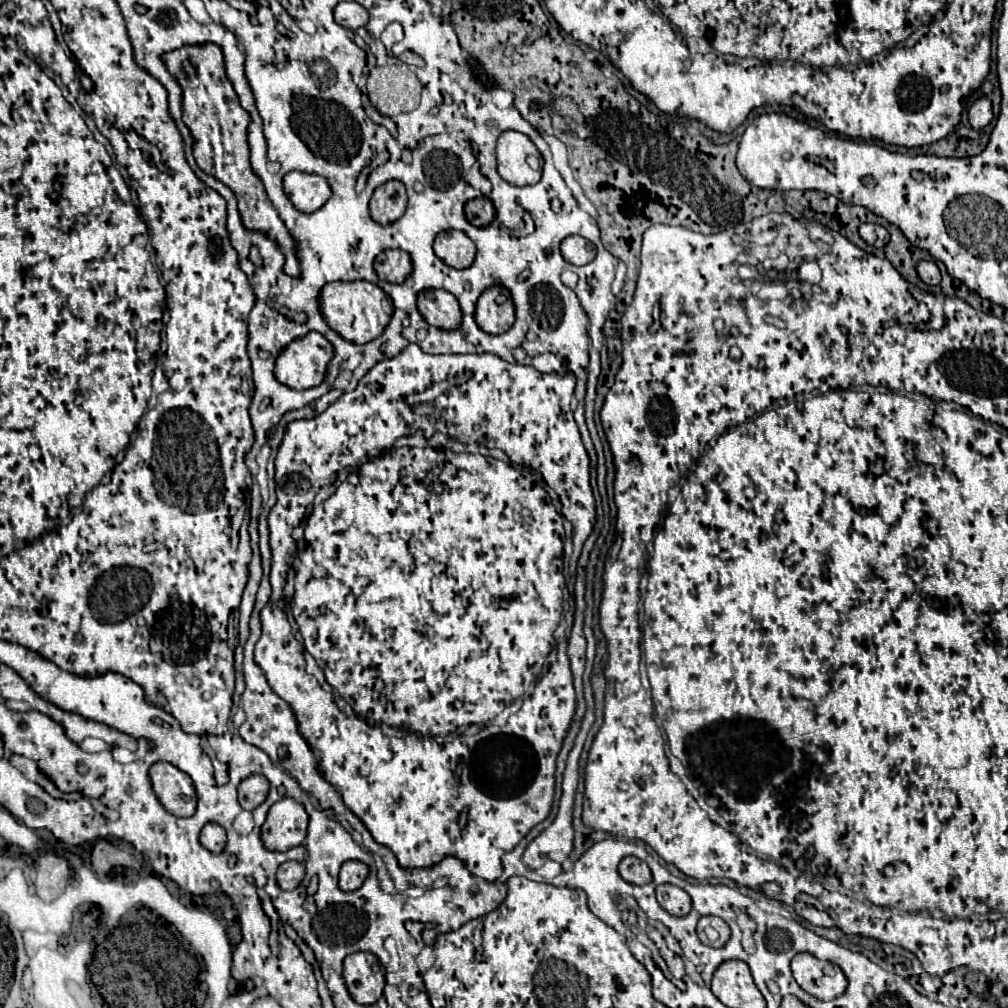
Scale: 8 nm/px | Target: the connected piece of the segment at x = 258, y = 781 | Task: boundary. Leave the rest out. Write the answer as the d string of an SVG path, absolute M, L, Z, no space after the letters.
M264 775L246 777L238 787L238 801L240 801L242 809L252 811L260 803L264 803L266 795L268 795L268 787L270 787L270 783L268 783L268 779Z

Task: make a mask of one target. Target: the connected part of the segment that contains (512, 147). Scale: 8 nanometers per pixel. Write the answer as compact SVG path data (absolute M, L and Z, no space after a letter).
M504 131L496 145L498 175L510 185L534 185L542 177L540 151L536 145L518 131Z

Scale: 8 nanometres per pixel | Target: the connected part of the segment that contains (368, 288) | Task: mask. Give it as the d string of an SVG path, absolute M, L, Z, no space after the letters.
M368 281L328 283L320 293L320 309L328 325L352 343L368 343L380 337L392 319L392 309L386 293L378 285Z

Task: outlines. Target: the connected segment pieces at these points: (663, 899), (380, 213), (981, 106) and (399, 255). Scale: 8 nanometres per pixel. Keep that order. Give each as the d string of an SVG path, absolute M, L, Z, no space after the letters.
M670 883L656 887L656 899L670 915L686 915L692 909L690 895Z
M386 181L380 185L370 199L372 219L386 225L402 217L406 211L406 187L402 181Z
M980 97L968 109L968 121L977 130L983 129L992 121L992 103L986 97Z
M388 249L376 257L374 269L378 277L384 277L388 283L404 283L406 277L412 273L412 261L406 251Z

